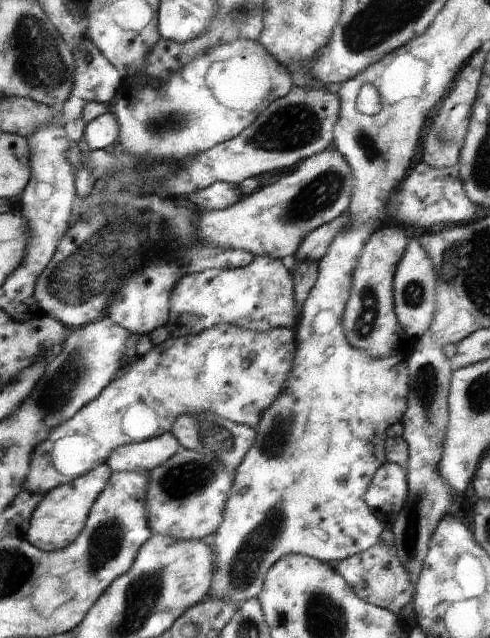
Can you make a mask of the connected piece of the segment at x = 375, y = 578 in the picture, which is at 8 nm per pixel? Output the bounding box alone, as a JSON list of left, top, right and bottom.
[336,537,415,614]

